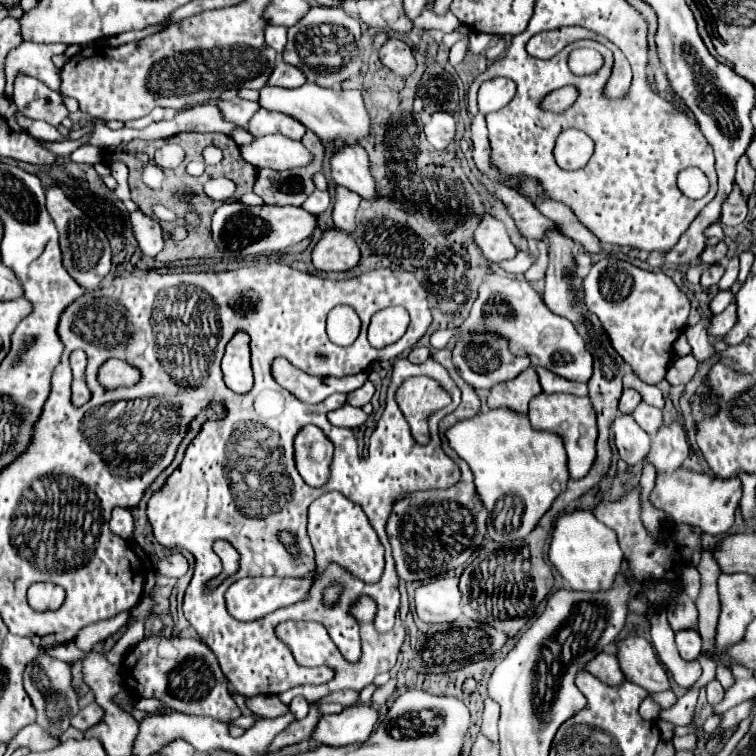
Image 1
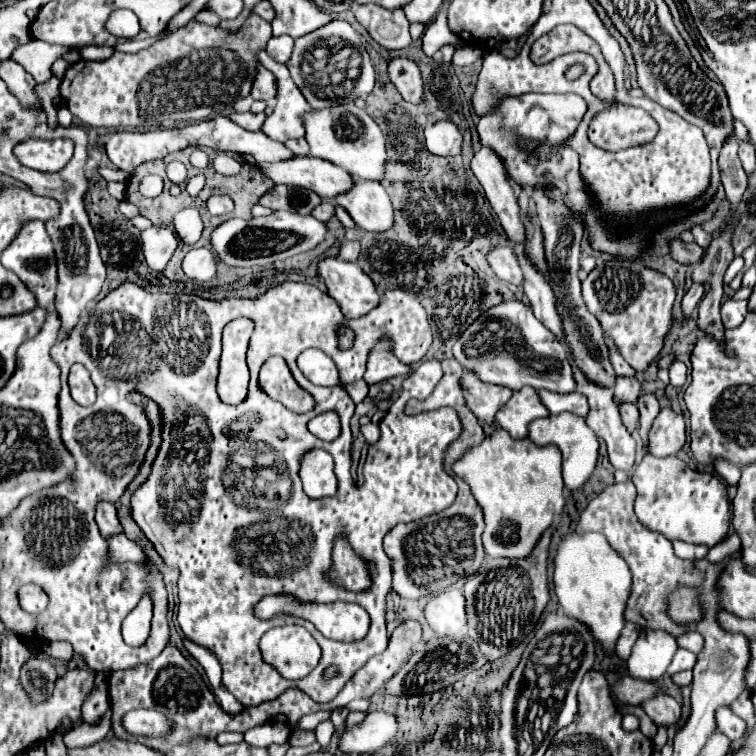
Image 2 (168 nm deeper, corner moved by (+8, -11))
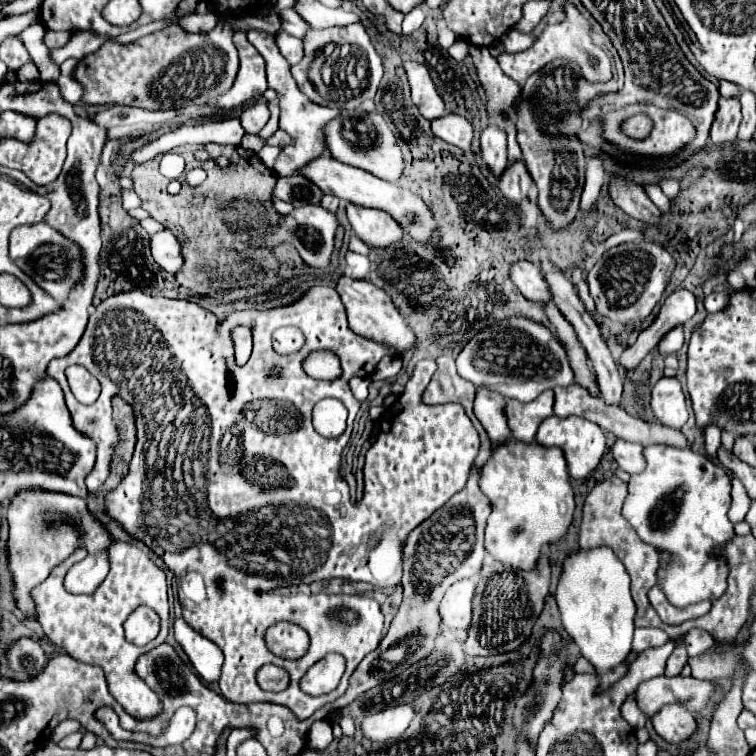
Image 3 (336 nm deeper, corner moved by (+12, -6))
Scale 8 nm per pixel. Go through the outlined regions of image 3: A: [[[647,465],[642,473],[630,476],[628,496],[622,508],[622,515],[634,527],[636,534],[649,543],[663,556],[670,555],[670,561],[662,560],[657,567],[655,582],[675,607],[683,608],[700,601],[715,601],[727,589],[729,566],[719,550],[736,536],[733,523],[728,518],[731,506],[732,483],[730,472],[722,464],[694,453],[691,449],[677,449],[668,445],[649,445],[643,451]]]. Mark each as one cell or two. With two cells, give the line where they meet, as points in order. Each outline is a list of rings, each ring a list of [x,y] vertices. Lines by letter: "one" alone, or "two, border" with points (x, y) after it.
A: one

